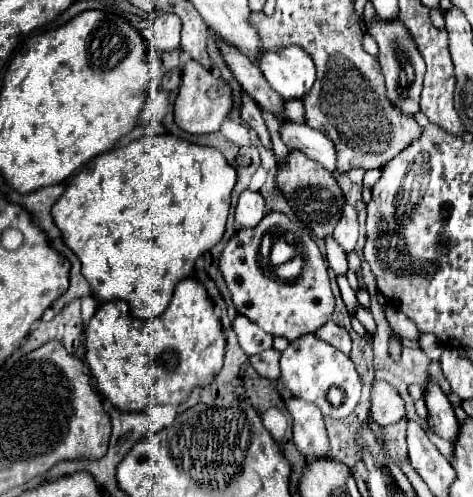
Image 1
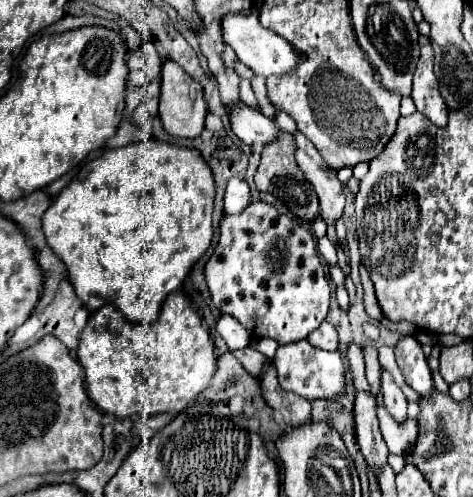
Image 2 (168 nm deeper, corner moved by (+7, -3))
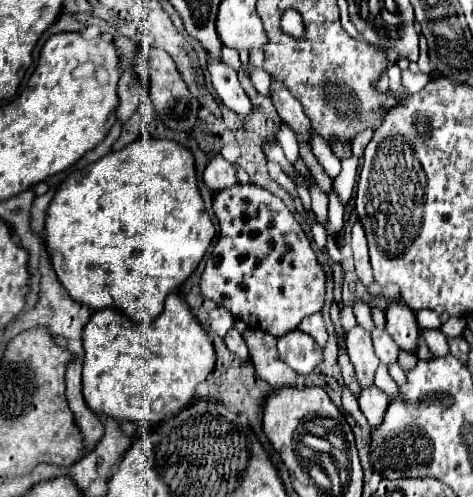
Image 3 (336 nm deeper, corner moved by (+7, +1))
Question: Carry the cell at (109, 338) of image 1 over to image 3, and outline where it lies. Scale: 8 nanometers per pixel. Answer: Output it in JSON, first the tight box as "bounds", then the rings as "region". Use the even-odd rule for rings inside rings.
{"bounds":[83,291,215,426],"region":[[[177,291],[167,295],[163,313],[147,325],[125,319],[125,315],[113,307],[95,311],[83,329],[83,349],[83,397],[91,411],[109,415],[117,421],[149,423],[150,426],[177,415],[177,411],[183,411],[193,401],[195,387],[205,381],[215,367],[213,343]]]}

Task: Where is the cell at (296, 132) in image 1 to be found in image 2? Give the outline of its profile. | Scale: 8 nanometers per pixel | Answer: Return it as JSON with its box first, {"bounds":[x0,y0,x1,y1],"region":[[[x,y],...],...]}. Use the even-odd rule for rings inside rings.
{"bounds":[229,101,295,149],"region":[[[237,101],[229,109],[229,121],[233,133],[247,145],[253,145],[255,149],[263,149],[263,145],[271,143],[277,139],[279,131],[285,133],[295,133],[295,121],[281,111],[281,115],[273,119],[267,119],[259,111],[251,109],[243,101]]]}

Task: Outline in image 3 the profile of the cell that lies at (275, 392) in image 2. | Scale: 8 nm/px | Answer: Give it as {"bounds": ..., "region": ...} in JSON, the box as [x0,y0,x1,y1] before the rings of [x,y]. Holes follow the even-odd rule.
{"bounds":[243,329,297,391],"region":[[[249,329],[243,333],[243,339],[249,347],[251,363],[263,381],[267,381],[275,391],[281,387],[297,387],[297,373],[289,371],[289,367],[281,363],[275,347],[277,339],[273,339],[273,335]]]}

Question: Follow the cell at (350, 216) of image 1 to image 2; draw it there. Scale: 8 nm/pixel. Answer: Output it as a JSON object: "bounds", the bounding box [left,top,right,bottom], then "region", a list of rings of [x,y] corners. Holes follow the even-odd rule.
{"bounds":[295,131,345,225],"region":[[[301,131],[295,135],[295,159],[305,179],[313,183],[313,189],[317,191],[321,217],[327,221],[327,225],[335,225],[345,207],[343,183],[337,179],[337,173],[321,159],[319,151],[309,139],[305,139],[305,135],[301,135]]]}

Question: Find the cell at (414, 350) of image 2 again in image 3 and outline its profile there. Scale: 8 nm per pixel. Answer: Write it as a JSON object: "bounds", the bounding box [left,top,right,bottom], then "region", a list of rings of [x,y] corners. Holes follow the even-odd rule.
{"bounds":[387,303,419,353],"region":[[[391,303],[387,307],[387,331],[397,343],[399,349],[407,353],[417,353],[417,339],[419,339],[419,325],[415,321],[415,313],[409,311],[403,303]]]}

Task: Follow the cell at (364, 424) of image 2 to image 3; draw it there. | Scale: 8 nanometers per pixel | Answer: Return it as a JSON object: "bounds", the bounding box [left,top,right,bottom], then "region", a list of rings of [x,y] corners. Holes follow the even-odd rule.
{"bounds":[347,325,379,389],"region":[[[359,325],[347,333],[347,351],[349,351],[349,359],[355,367],[355,377],[357,377],[359,387],[361,389],[371,387],[373,375],[375,375],[375,369],[379,367],[379,363],[373,353],[369,333],[365,333]]]}

